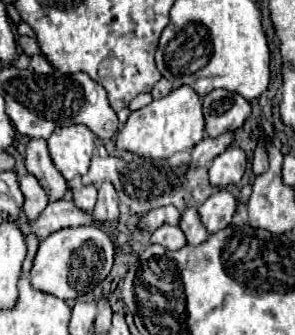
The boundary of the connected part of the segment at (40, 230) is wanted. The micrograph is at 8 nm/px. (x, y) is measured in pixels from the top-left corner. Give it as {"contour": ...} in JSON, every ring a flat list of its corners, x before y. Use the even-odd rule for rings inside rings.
{"contour":[[55,201,45,207,45,211,39,215,39,219,29,227,25,219,19,221,23,227,23,235,35,233,39,239,49,237,51,233,65,229,65,227,81,227,81,225,91,225,93,217,91,213,79,209,73,201]]}

